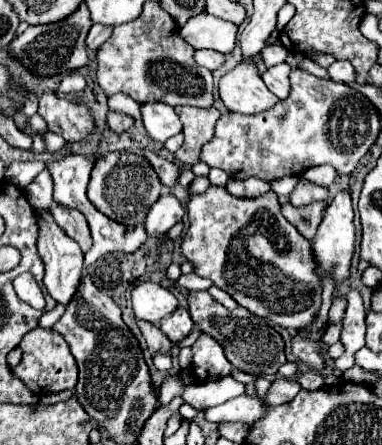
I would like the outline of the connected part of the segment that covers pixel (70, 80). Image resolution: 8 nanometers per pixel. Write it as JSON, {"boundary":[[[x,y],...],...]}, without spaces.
{"boundary":[[[73,71],[73,73],[67,73],[65,79],[61,81],[61,87],[59,87],[59,93],[79,93],[85,89],[85,79]]]}

